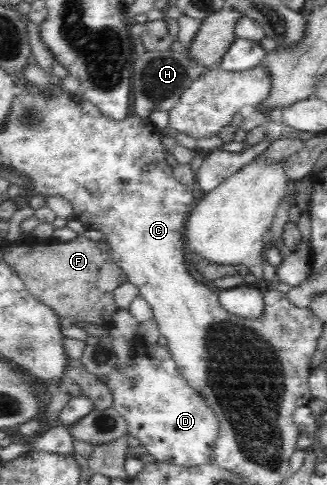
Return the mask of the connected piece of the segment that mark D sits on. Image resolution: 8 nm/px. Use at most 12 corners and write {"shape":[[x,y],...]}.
{"shape":[[138,335],[112,407],[158,462],[210,464],[218,424]]}

